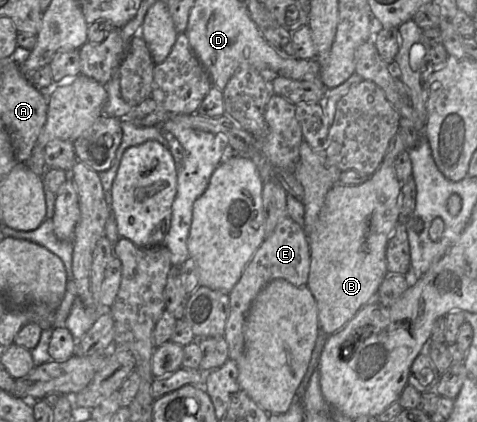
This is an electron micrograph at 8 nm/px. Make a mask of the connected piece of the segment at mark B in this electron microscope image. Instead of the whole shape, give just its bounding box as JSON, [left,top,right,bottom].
[307,131,406,335]

